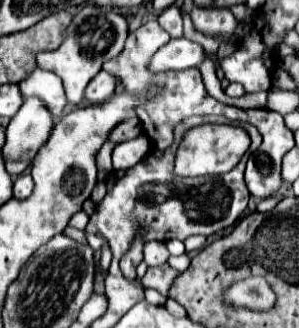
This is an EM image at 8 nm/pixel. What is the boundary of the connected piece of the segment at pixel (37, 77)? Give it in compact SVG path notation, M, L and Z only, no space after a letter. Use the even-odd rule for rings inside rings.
M35 68L31 76L27 76L27 80L19 82L19 88L23 96L39 96L54 117L61 115L69 106L69 100L65 96L59 76L43 68Z

